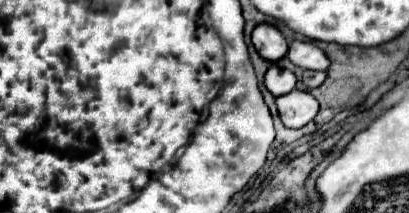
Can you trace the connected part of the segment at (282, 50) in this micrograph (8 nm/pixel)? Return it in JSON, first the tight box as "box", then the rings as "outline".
{"box":[252,24,288,62],"outline":[[[260,24],[254,28],[252,44],[256,52],[268,62],[278,62],[288,52],[288,44],[284,36],[274,26],[268,24]]]}

